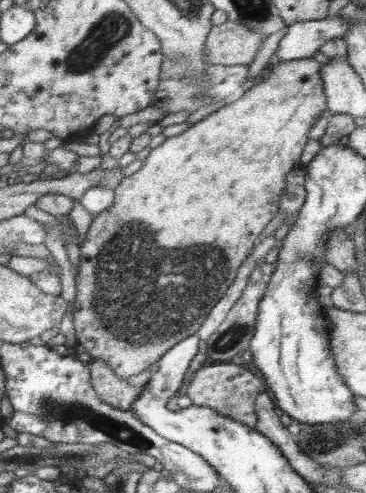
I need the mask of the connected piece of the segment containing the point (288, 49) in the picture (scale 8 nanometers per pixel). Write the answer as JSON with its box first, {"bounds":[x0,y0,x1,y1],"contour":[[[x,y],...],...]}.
{"bounds":[275,17,349,63],"contour":[[[330,17],[319,21],[296,22],[288,26],[275,53],[281,63],[311,58],[319,55],[325,42],[344,38],[349,24],[342,17]]]}

